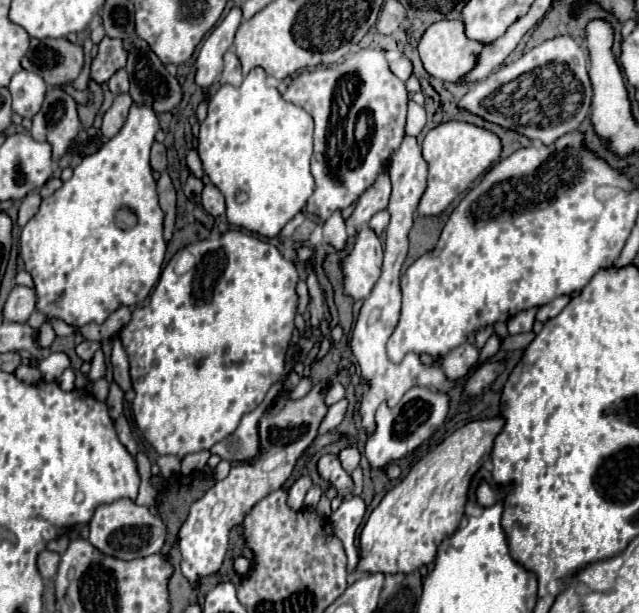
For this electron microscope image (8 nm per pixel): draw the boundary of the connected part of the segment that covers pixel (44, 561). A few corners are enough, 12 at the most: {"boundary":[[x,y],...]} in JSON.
{"boundary":[[40,551],[38,571],[44,579],[54,577],[60,555]]}

